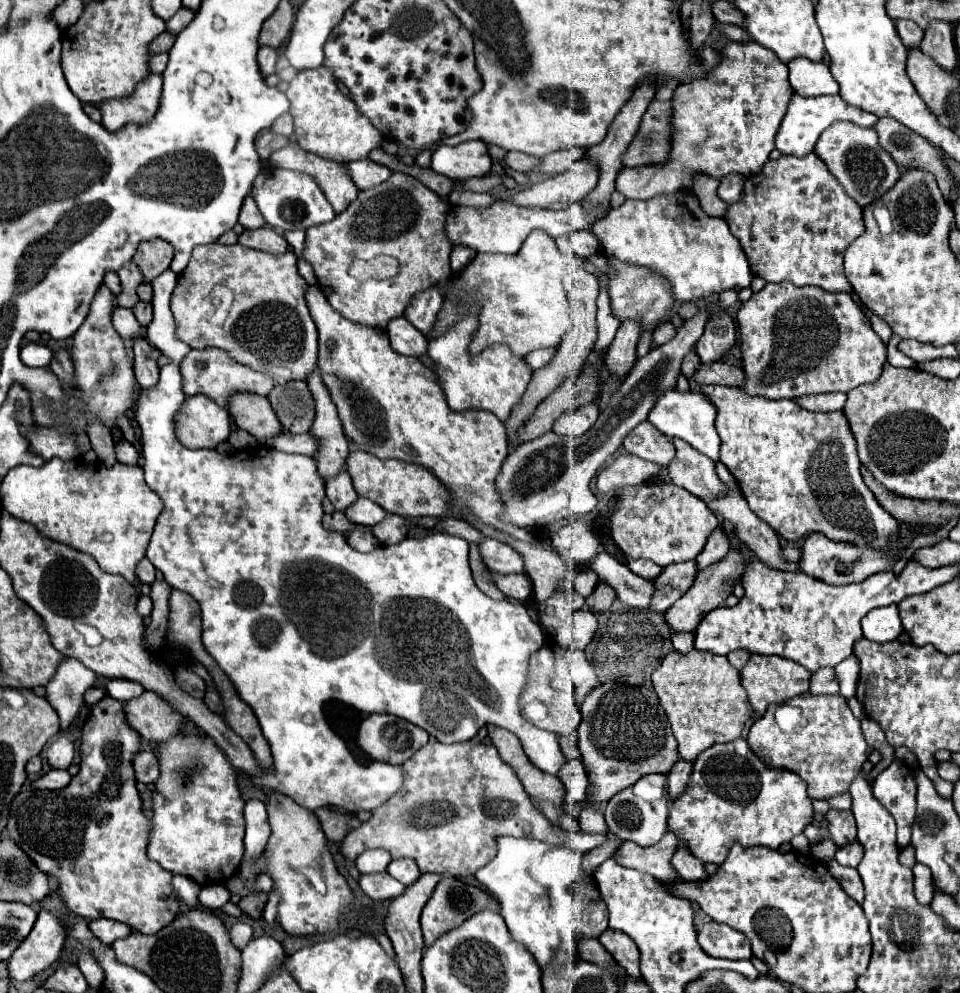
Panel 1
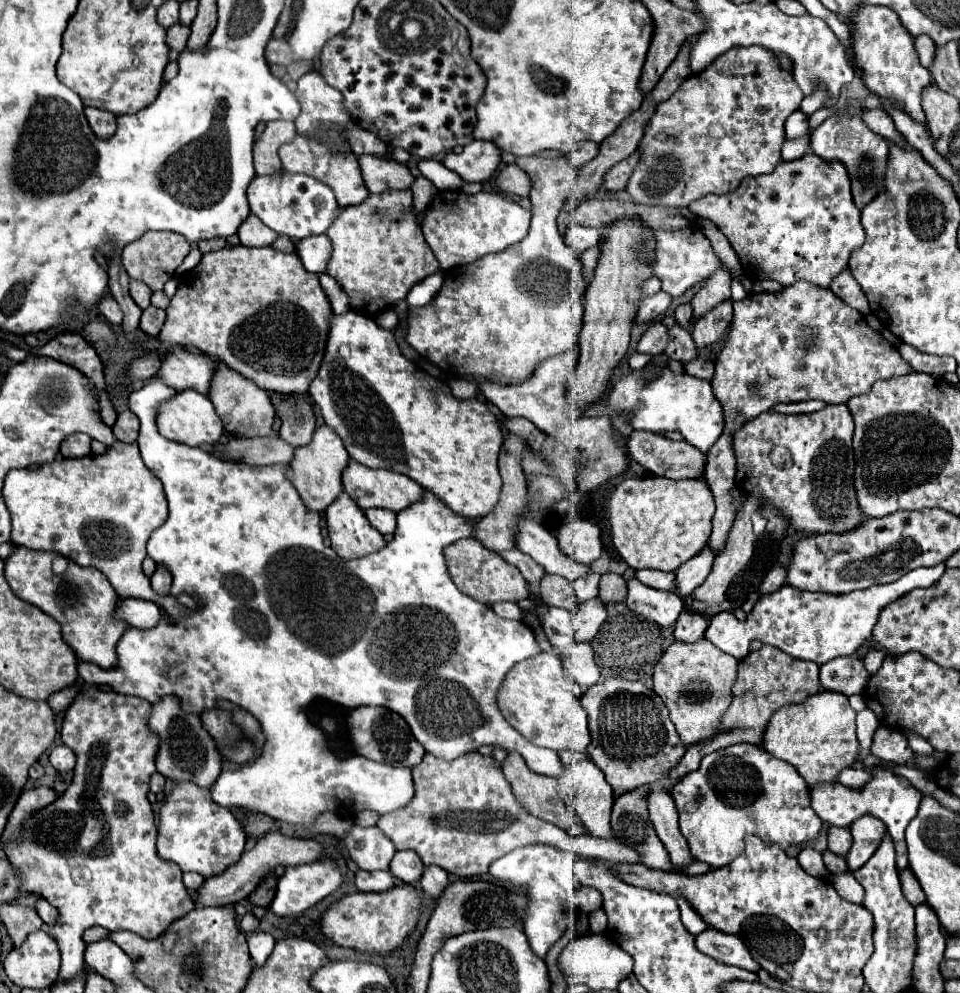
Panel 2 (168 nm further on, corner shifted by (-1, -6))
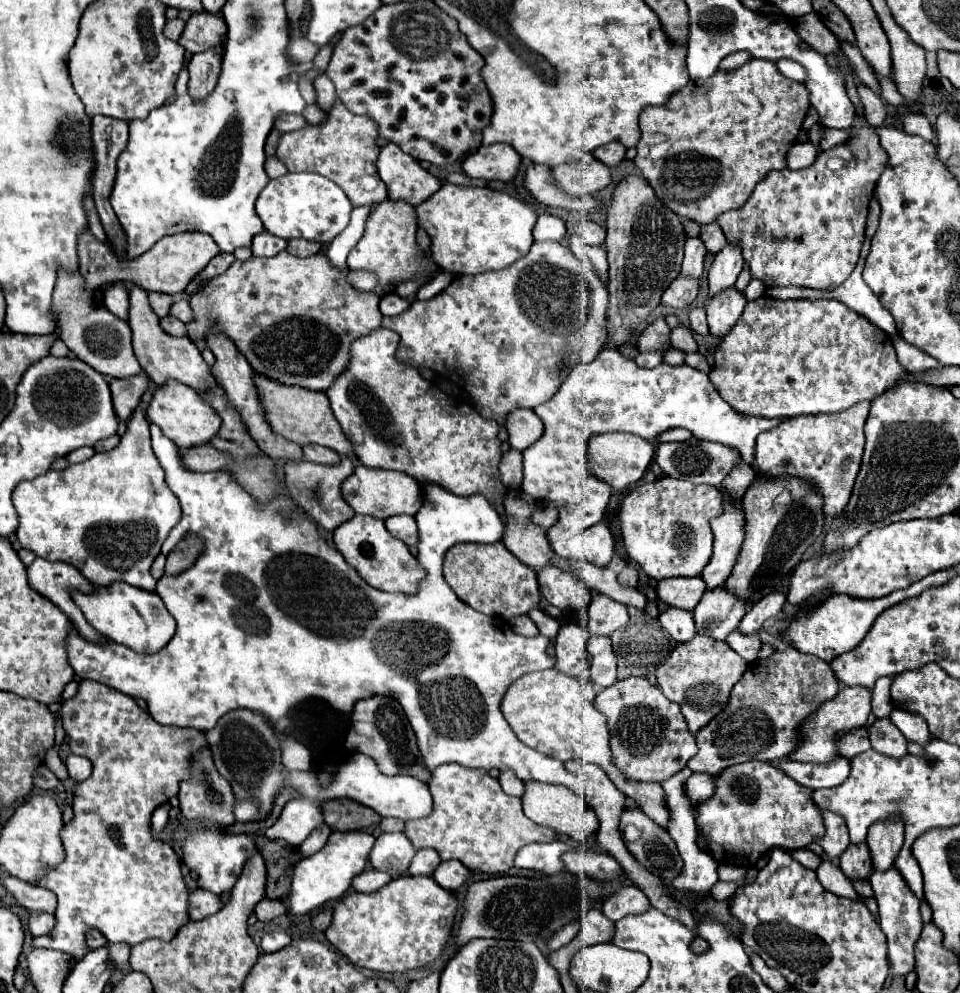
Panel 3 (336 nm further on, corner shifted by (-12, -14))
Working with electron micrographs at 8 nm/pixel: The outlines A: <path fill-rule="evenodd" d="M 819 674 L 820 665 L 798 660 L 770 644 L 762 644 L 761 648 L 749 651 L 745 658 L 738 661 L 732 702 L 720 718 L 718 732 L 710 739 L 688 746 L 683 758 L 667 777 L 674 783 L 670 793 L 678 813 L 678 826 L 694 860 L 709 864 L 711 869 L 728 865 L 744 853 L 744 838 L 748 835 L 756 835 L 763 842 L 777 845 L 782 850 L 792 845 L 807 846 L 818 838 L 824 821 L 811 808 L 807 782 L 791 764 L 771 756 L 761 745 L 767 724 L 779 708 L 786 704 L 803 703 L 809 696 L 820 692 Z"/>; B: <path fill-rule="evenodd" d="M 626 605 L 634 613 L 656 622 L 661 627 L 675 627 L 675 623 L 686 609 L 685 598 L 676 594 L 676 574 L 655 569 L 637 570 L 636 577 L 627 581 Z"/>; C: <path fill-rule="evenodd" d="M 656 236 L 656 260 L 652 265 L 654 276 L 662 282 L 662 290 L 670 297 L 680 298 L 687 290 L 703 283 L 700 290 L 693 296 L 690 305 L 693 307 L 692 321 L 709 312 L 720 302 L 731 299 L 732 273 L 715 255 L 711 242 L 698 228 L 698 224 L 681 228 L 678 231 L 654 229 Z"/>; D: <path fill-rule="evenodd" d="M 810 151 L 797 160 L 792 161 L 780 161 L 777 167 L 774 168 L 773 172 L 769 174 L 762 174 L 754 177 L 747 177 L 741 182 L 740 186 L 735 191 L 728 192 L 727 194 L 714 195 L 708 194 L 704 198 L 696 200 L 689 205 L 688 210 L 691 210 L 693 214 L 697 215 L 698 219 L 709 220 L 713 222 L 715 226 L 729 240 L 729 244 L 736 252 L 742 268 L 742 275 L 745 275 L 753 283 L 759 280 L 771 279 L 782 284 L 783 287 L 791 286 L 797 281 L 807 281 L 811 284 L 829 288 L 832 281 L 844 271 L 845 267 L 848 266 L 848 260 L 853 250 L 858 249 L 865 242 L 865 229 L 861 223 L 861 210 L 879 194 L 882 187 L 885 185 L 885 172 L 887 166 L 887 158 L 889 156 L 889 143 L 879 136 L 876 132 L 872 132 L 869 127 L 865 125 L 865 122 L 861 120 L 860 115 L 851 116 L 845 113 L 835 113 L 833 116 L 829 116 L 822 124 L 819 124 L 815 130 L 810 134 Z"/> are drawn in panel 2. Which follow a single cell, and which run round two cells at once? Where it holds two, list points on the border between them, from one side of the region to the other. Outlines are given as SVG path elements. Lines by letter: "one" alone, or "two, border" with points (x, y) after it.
A: two, border (760, 746), (739, 742), (712, 751), (701, 760), (696, 769), (689, 771), (674, 783)
B: two, border (635, 578), (655, 589), (673, 591), (675, 593)
C: two, border (725, 269), (722, 267), (717, 268), (703, 283)
D: two, border (810, 151), (825, 159), (838, 160), (846, 167), (853, 203), (860, 210)

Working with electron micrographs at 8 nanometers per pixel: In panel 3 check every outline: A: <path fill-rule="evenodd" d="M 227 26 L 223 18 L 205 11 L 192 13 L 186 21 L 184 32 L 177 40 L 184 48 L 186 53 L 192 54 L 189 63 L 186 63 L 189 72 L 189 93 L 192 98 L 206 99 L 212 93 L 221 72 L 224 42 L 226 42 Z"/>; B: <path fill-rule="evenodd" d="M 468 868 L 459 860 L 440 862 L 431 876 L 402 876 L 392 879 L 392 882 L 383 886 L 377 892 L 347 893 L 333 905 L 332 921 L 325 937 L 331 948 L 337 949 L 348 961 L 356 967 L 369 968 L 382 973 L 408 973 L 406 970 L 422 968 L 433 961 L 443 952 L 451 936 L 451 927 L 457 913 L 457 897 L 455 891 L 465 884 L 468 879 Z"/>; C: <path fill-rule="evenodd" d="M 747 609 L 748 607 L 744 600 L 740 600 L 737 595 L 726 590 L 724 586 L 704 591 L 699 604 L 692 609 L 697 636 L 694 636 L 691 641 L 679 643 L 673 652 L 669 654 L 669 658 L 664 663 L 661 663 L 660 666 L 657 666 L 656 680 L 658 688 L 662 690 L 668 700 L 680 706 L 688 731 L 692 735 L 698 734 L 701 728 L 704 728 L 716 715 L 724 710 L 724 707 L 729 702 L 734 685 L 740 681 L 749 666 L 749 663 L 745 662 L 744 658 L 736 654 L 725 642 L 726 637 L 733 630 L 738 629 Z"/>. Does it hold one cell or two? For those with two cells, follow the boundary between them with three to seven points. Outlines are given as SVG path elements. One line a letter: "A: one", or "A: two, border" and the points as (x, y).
A: two, border (221, 45), (216, 44), (192, 55)
B: two, border (431, 878), (443, 887), (454, 894)
C: two, border (697, 635), (707, 635), (724, 641)

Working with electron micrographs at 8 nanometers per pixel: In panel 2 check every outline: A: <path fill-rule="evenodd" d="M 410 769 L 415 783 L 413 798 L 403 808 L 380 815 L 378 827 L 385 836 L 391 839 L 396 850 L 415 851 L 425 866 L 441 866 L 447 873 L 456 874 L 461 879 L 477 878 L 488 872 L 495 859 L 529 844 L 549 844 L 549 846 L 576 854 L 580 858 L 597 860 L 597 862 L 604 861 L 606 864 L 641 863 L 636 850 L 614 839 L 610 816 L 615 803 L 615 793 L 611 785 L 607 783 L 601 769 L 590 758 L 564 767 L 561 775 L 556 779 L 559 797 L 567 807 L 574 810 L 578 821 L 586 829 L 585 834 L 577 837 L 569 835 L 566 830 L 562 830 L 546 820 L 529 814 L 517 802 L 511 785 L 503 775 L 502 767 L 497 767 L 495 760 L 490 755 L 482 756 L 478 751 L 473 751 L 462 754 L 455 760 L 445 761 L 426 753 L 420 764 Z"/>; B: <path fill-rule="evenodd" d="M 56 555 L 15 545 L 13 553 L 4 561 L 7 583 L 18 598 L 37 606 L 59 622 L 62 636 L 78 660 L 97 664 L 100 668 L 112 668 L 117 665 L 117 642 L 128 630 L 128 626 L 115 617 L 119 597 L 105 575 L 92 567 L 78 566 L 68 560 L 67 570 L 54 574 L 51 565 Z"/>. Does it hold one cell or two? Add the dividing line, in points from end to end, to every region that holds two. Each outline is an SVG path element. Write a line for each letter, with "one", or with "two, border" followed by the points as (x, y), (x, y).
A: two, border (586, 833), (594, 837), (614, 839)
B: one

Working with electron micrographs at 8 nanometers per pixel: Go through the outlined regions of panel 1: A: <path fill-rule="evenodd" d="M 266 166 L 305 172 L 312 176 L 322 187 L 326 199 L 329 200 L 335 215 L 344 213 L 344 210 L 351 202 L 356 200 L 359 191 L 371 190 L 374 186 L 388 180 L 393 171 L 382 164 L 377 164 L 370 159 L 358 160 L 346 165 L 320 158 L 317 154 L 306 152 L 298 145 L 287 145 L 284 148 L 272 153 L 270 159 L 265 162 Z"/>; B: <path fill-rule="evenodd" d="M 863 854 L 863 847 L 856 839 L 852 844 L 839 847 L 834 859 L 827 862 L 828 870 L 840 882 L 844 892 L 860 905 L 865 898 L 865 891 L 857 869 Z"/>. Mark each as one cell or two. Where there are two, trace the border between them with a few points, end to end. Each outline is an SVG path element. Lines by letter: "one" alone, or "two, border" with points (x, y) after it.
A: two, border (345, 165), (344, 170), (358, 191)
B: two, border (834, 858), (838, 864), (856, 869)

